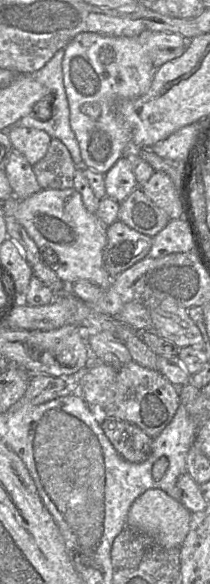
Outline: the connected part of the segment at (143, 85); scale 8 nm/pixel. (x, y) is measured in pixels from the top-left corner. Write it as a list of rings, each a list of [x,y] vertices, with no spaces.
[[[144,31],[133,37],[81,32],[67,43],[62,59],[63,82],[82,166],[105,174],[129,151],[131,132],[117,113],[117,103],[148,91],[156,70],[152,62],[154,51],[186,47],[187,41],[179,34],[166,32]]]

